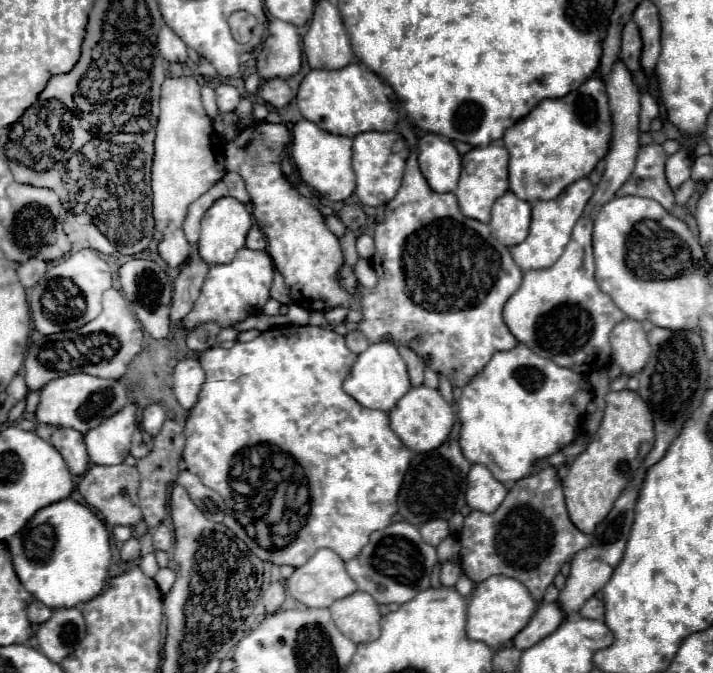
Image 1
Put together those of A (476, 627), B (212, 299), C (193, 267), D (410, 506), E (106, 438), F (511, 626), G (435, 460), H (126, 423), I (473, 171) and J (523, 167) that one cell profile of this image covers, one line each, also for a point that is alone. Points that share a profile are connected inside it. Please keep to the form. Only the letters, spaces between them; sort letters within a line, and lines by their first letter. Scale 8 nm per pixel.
A F
B
C
D G
E H
I
J

